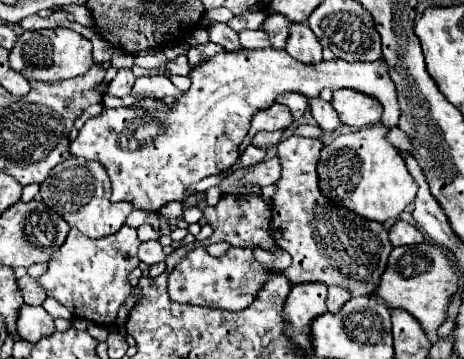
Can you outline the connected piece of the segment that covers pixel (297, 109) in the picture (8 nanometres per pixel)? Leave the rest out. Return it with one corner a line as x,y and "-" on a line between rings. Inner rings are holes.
282,93
282,95
278,95
276,101
286,105
292,111
294,121
298,121
304,115
304,111
308,109
308,97
300,95
300,93

